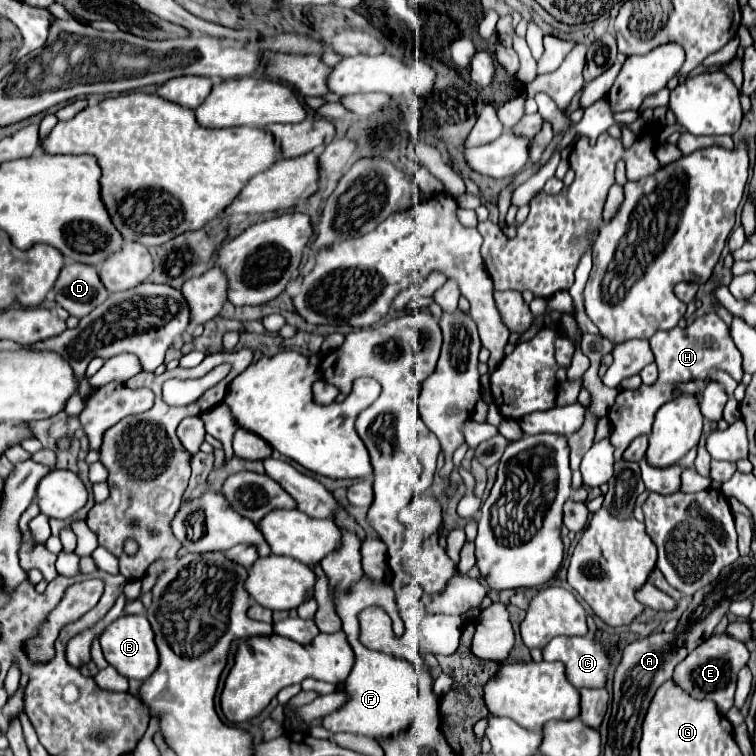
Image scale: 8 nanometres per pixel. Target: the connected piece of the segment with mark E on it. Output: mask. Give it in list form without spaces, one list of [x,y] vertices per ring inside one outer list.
[[[712,634],[704,644],[700,644],[692,656],[684,658],[676,670],[674,680],[688,690],[698,700],[714,700],[722,714],[726,714],[734,706],[734,692],[736,692],[736,678],[738,672],[748,664],[750,652],[744,642],[728,636],[728,634]]]

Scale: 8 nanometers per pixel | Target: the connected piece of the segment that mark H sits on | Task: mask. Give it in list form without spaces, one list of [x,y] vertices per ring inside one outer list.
[[[706,314],[696,318],[686,328],[672,328],[668,332],[656,332],[650,340],[650,348],[656,358],[658,366],[658,380],[652,386],[642,384],[636,390],[622,390],[616,396],[614,406],[608,412],[610,424],[612,424],[612,444],[614,444],[614,456],[616,460],[622,458],[622,452],[628,448],[628,444],[642,434],[650,434],[652,420],[656,410],[674,398],[676,386],[692,380],[704,380],[712,376],[718,370],[728,372],[736,382],[742,380],[742,356],[736,348],[728,324],[718,314]]]

